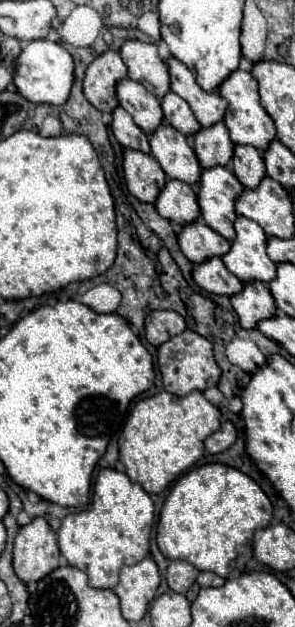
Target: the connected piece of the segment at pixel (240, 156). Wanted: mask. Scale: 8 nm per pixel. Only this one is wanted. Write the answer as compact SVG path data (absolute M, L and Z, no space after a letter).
M235 146L233 172L245 188L257 188L265 176L261 152L253 146Z

